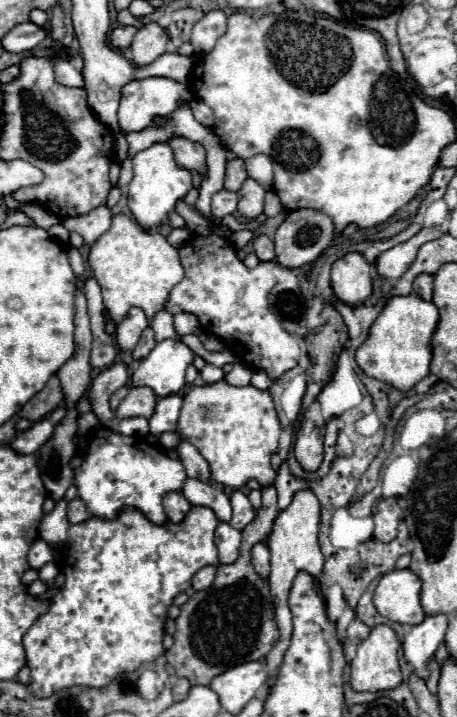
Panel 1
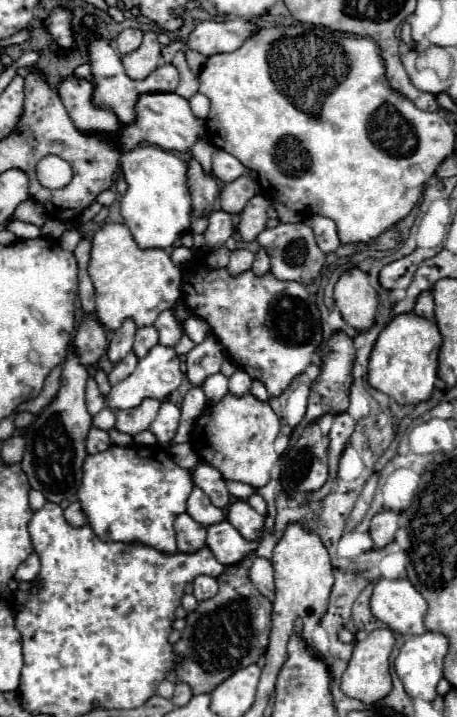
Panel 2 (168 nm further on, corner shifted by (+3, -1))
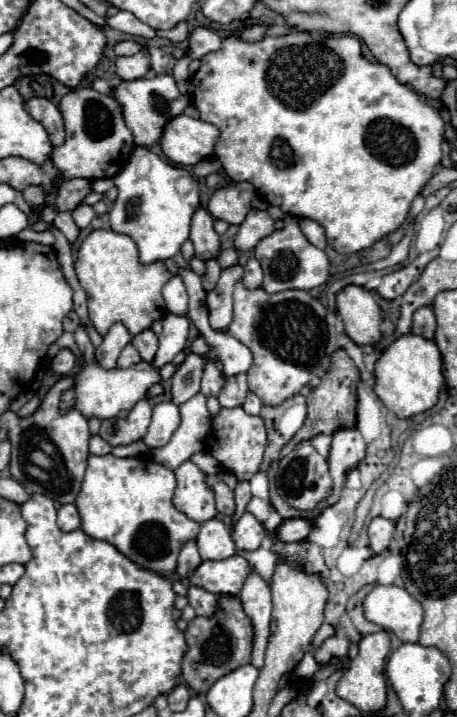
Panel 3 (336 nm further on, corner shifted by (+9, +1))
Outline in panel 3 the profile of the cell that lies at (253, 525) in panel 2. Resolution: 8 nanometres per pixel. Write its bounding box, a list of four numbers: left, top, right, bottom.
[229,512,265,550]

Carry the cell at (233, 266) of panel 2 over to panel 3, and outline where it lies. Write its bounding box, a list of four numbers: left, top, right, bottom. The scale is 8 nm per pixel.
[207,264,243,330]

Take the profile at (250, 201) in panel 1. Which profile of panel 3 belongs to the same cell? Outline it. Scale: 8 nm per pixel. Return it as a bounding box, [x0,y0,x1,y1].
[235,210,273,250]

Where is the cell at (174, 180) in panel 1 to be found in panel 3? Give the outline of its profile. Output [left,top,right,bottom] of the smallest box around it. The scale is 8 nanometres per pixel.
[109,146,201,264]

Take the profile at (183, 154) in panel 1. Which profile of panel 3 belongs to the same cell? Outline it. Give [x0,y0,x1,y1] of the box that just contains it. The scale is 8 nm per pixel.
[189,206,221,260]

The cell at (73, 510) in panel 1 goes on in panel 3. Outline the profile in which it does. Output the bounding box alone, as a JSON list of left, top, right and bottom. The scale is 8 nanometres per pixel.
[57,504,81,532]

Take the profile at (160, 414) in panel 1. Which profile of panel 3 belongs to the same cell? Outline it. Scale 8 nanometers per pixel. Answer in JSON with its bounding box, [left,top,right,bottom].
[143,402,179,448]

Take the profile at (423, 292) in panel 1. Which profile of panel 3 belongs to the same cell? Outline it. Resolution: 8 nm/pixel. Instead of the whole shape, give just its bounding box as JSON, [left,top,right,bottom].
[411,306,435,338]

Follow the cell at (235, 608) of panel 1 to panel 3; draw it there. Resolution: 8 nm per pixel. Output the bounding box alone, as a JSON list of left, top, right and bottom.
[183,594,253,694]

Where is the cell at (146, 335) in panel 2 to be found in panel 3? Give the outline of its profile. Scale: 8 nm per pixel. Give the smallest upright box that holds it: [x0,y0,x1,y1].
[133,330,157,360]

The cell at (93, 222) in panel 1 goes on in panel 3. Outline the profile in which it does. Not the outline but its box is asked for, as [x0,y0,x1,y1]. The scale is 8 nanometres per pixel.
[61,324,161,420]

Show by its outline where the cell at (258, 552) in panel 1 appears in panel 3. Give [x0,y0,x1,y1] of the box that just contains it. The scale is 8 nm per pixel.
[239,572,271,668]

